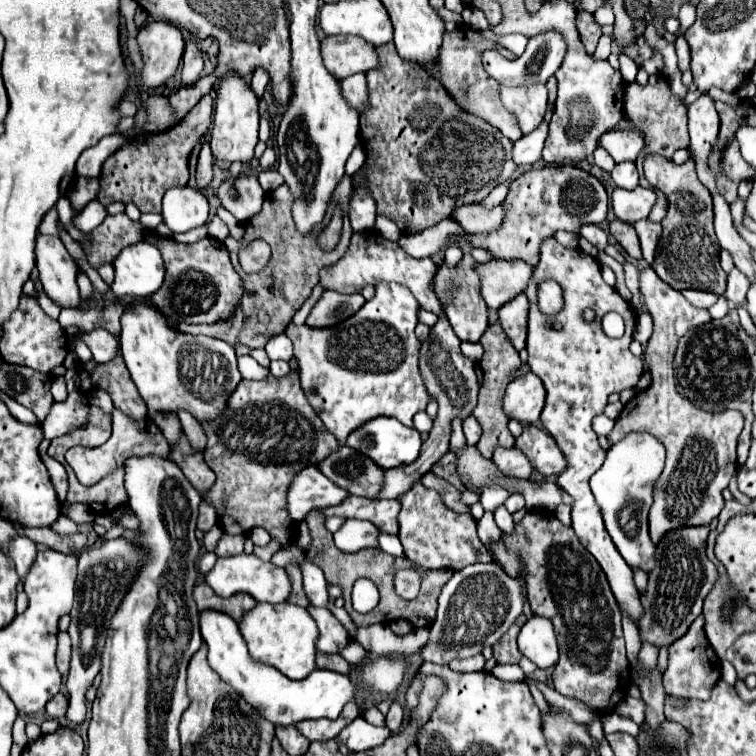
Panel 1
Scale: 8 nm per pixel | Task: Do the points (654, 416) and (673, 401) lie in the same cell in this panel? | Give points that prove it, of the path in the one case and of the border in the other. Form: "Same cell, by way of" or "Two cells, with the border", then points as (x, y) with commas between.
Same cell, by way of (663, 401)

